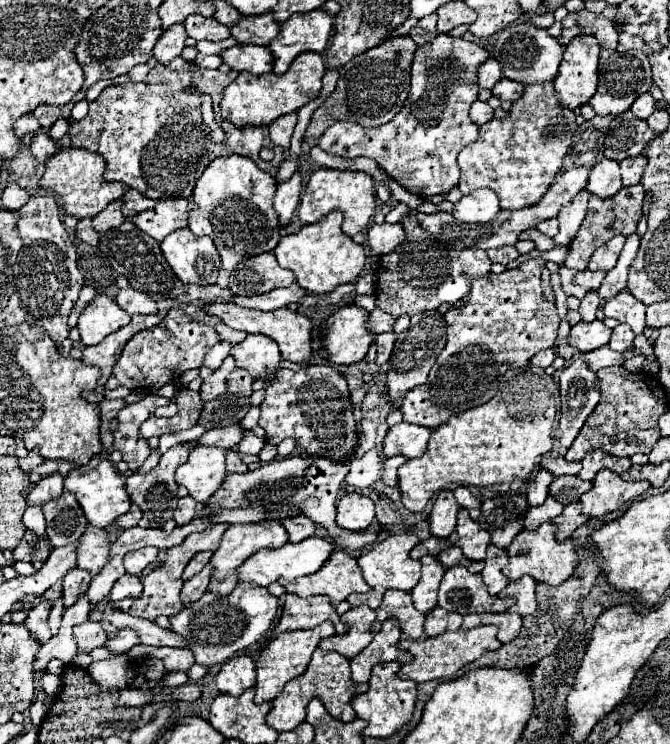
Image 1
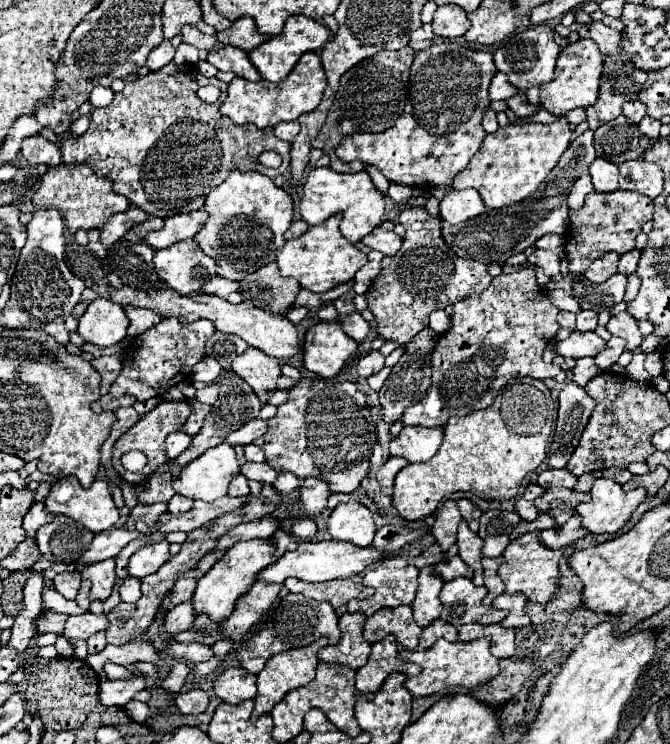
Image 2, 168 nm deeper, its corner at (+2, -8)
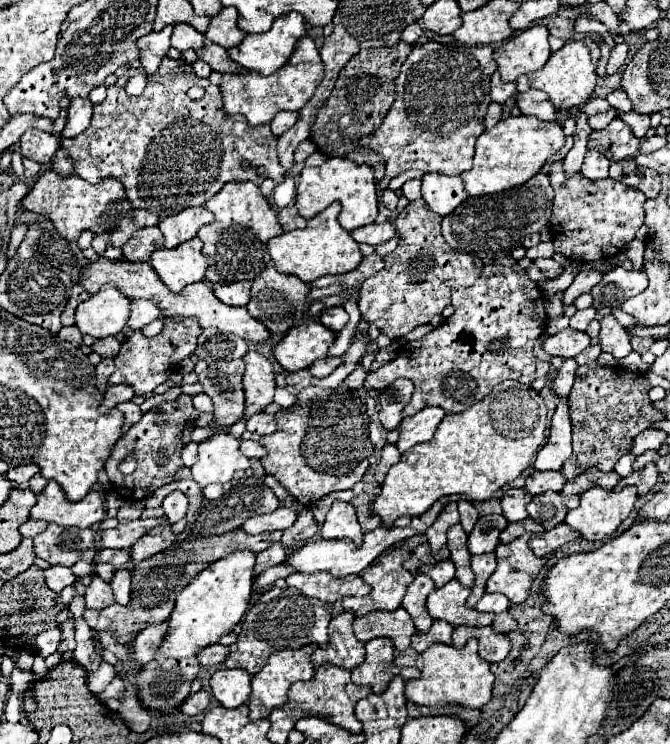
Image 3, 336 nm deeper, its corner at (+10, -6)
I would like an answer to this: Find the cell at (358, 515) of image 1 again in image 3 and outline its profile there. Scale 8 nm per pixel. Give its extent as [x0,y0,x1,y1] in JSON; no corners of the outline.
[320,501,362,545]

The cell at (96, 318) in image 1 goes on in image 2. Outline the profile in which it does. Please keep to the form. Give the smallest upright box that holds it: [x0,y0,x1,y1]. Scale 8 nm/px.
[78,299,128,347]

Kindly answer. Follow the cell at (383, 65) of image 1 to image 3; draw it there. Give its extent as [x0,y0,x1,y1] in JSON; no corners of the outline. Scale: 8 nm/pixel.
[310,41,412,181]

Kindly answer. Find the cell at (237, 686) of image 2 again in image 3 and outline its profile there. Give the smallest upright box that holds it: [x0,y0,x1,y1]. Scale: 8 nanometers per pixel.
[210,669,252,709]

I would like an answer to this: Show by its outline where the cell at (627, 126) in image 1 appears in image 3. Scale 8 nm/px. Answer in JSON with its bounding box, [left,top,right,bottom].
[588,117,640,161]

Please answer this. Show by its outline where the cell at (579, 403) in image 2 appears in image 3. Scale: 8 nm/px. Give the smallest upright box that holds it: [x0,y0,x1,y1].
[534,401,572,471]

